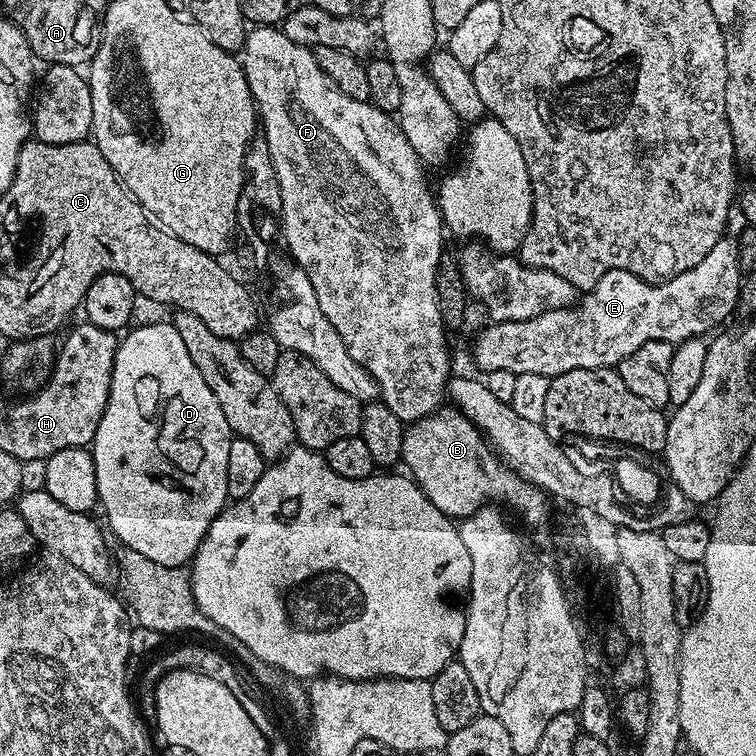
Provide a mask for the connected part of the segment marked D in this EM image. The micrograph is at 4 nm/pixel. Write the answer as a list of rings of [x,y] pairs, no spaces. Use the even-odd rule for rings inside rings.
[[[164,322],[164,324],[144,324],[141,328],[134,328],[127,333],[129,336],[125,340],[123,337],[116,345],[114,370],[110,382],[110,398],[90,445],[94,470],[97,472],[98,504],[101,509],[104,507],[104,516],[108,519],[109,524],[107,527],[110,532],[110,527],[112,527],[113,534],[121,540],[119,543],[123,547],[142,554],[142,558],[150,558],[150,562],[155,564],[182,568],[196,555],[210,526],[229,503],[226,490],[226,461],[230,459],[230,442],[234,438],[234,433],[230,422],[226,422],[226,414],[222,414],[222,406],[218,406],[218,398],[214,398],[214,393],[210,391],[210,386],[206,386],[202,374],[198,374],[198,366],[194,366],[190,354],[186,354],[186,346],[182,343],[182,338],[178,335],[175,326],[170,322]]]

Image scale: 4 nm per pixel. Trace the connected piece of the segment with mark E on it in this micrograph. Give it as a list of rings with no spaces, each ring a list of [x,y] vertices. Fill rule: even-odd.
[[[725,235],[714,246],[714,250],[710,250],[710,254],[698,262],[698,266],[663,282],[639,280],[634,274],[614,270],[605,274],[592,289],[579,297],[577,303],[569,307],[543,312],[529,320],[489,323],[489,328],[476,340],[476,364],[480,367],[479,371],[510,370],[517,376],[542,374],[551,378],[566,374],[566,370],[618,366],[626,354],[634,354],[634,350],[638,350],[638,346],[646,346],[646,342],[661,340],[675,346],[684,340],[703,337],[708,334],[704,332],[718,327],[732,311],[735,313],[740,303],[742,269],[738,262],[736,241],[735,235]]]

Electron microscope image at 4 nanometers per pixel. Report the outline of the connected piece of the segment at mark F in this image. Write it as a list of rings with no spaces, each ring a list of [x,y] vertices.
[[[256,26],[249,31],[244,39],[242,49],[242,63],[246,82],[252,91],[252,97],[256,103],[259,123],[262,125],[262,138],[268,143],[270,158],[274,162],[274,174],[278,178],[278,186],[282,186],[282,240],[288,243],[292,251],[295,263],[310,278],[310,286],[314,286],[314,294],[318,297],[318,306],[322,306],[322,314],[338,330],[342,342],[346,342],[346,350],[350,350],[350,358],[358,362],[374,378],[374,382],[380,387],[379,399],[398,418],[405,422],[421,420],[431,416],[441,407],[440,399],[445,399],[446,389],[453,371],[452,364],[448,361],[448,336],[444,324],[443,314],[440,313],[438,290],[436,289],[437,275],[442,268],[440,263],[440,251],[444,248],[444,232],[446,225],[440,214],[440,205],[434,199],[434,194],[428,190],[428,184],[424,181],[425,165],[410,146],[406,134],[401,132],[399,123],[389,113],[381,108],[375,108],[366,100],[346,98],[326,74],[322,74],[322,68],[316,61],[316,53],[311,48],[298,46],[298,42],[290,42],[286,34],[276,26]]]

